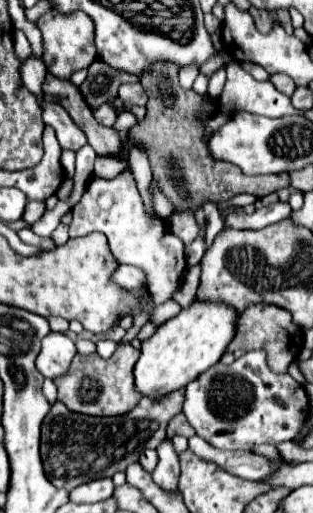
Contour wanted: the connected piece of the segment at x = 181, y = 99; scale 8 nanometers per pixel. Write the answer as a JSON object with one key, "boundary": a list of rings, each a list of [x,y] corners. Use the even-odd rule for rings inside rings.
{"boundary":[[[156,61],[148,71],[142,73],[140,83],[148,95],[148,113],[146,117],[130,129],[132,143],[148,149],[152,173],[158,179],[162,193],[174,203],[176,209],[202,207],[206,201],[226,203],[238,193],[262,191],[262,197],[274,193],[278,189],[290,187],[288,173],[278,175],[260,175],[248,177],[242,175],[240,167],[228,161],[210,159],[210,151],[206,151],[206,143],[202,143],[204,123],[198,123],[194,115],[202,109],[214,109],[212,105],[204,105],[202,95],[194,95],[184,91],[178,83],[178,65],[168,61]]]}

